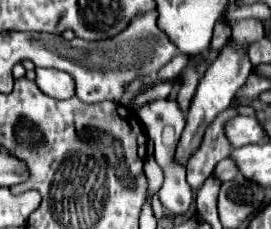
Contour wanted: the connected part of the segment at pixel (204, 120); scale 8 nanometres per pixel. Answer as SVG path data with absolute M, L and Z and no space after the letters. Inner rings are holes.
M229 38L229 40L225 42L225 46L219 48L219 54L217 54L217 58L209 64L205 76L199 80L197 92L195 92L195 96L193 96L193 100L191 100L191 108L189 108L189 112L187 112L187 124L185 124L183 136L181 136L181 140L179 140L179 144L177 144L177 152L175 152L175 160L177 160L179 164L187 166L189 158L193 156L193 152L201 146L205 128L213 122L213 118L215 118L219 112L223 112L223 110L227 110L227 108L231 106L231 102L233 102L235 94L237 94L237 90L245 84L245 80L247 80L247 76L249 76L249 72L251 72L251 68L253 68L253 64L249 62L249 56L247 56L247 48L249 48L249 44L237 42L237 40Z

